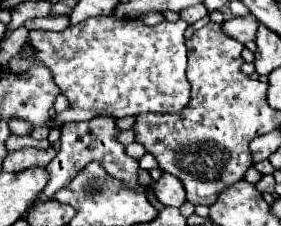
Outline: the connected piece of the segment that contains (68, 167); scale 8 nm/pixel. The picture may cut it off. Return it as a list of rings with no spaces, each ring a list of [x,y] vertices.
[[[91,118],[87,122],[65,122],[61,126],[61,140],[59,140],[61,148],[57,150],[57,156],[47,164],[49,180],[33,204],[51,200],[57,190],[69,186],[69,182],[75,178],[75,174],[79,174],[79,170],[83,170],[83,166],[87,166],[93,160],[97,160],[111,178],[123,180],[123,184],[127,188],[137,188],[139,186],[139,182],[137,182],[139,160],[131,158],[125,152],[125,146],[121,142],[117,142],[117,136],[121,130],[117,128],[115,122],[117,122],[117,118]]]

